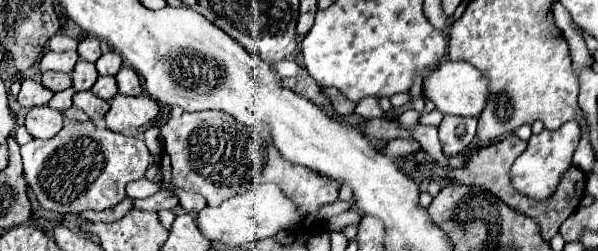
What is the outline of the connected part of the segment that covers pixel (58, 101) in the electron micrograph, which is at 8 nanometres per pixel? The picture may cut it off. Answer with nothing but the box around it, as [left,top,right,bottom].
[48,88,76,110]

